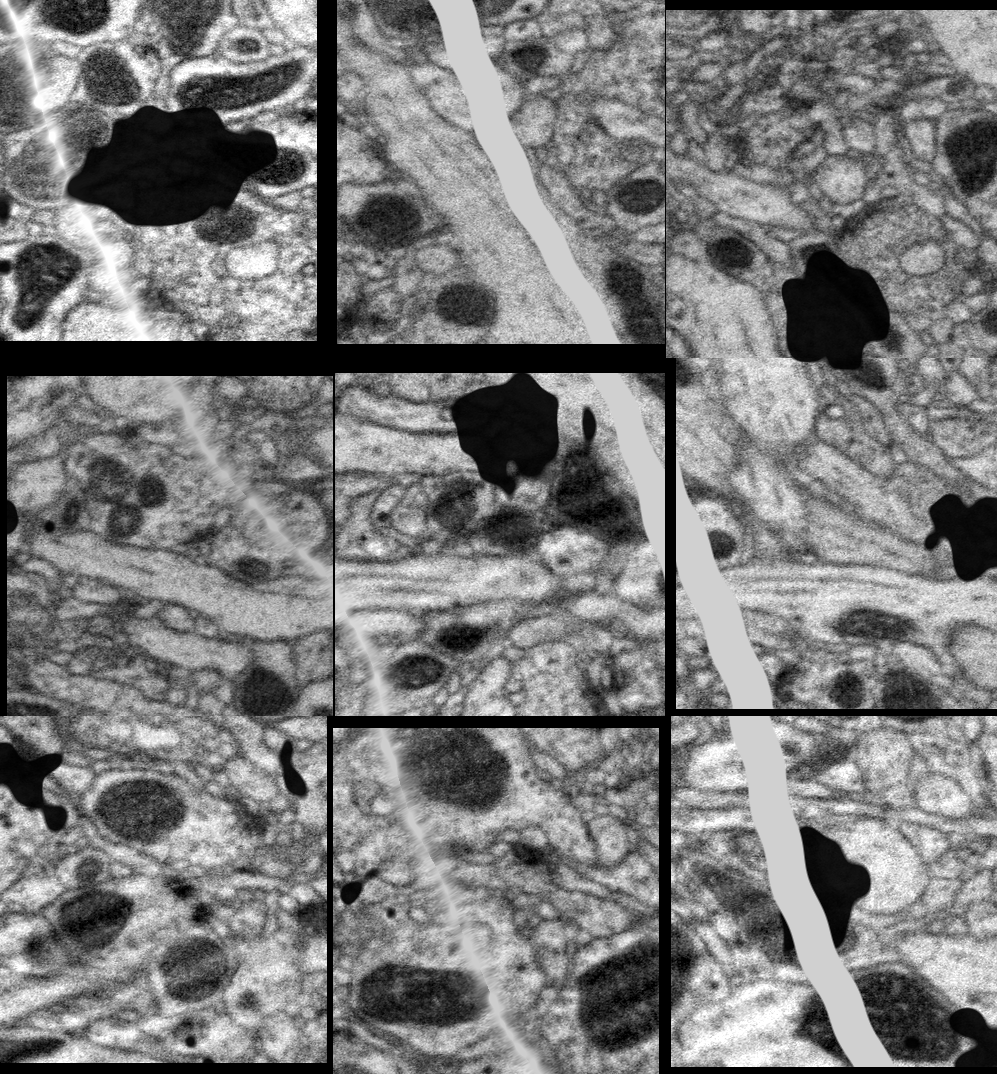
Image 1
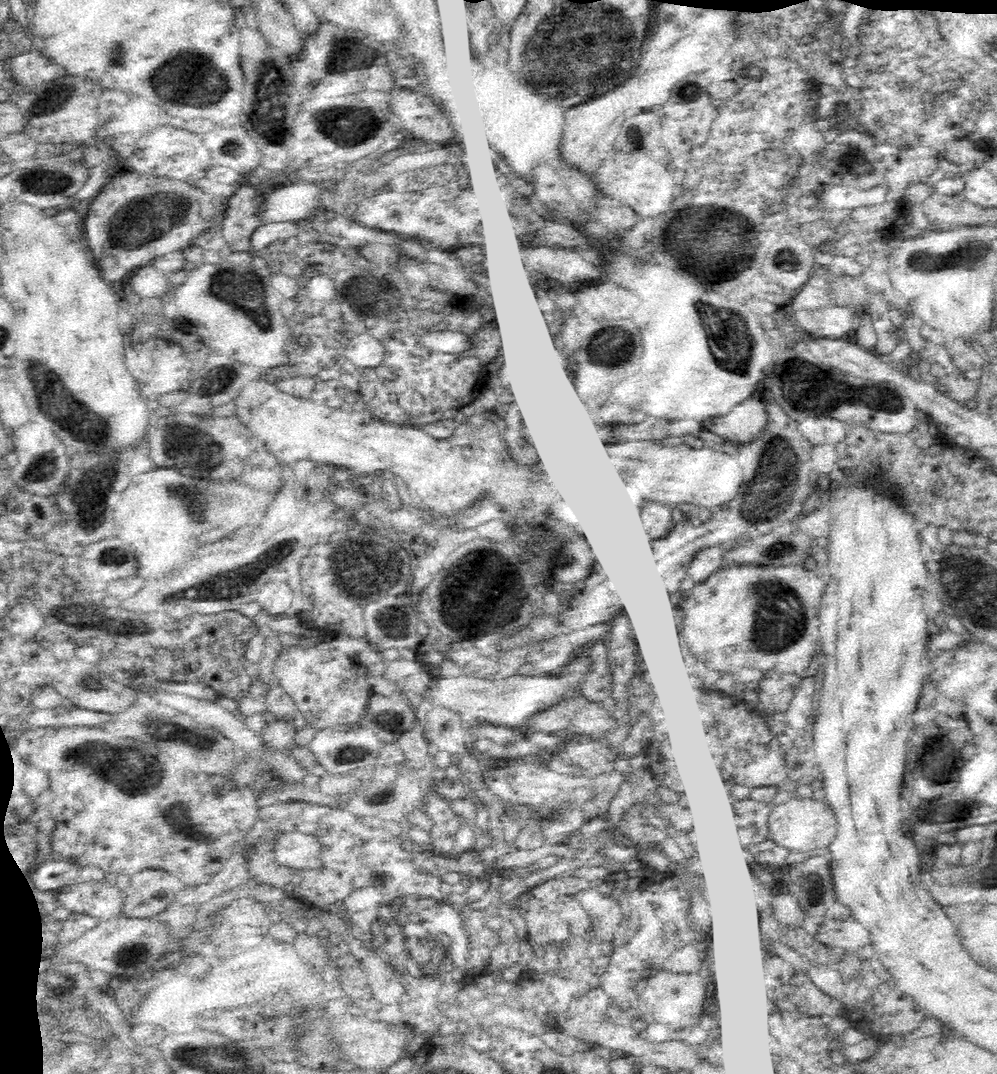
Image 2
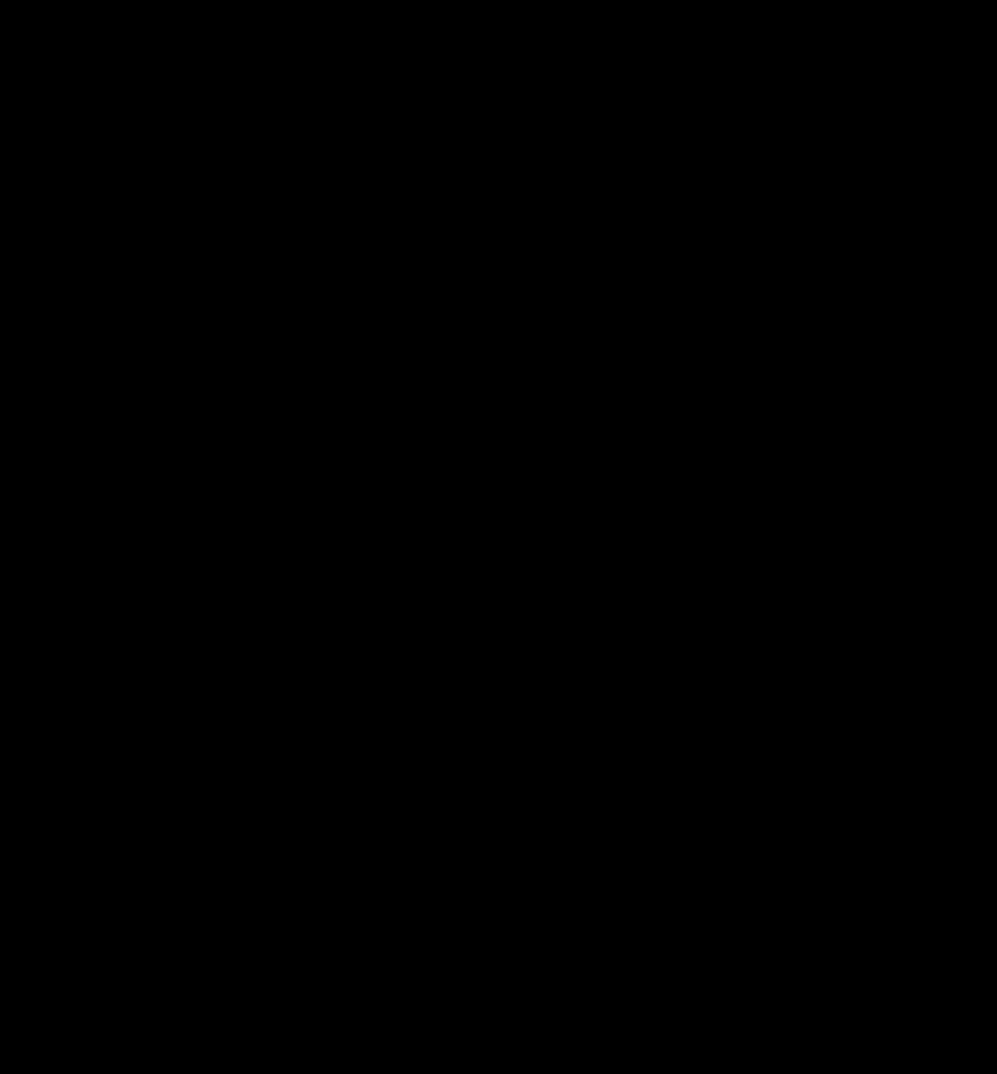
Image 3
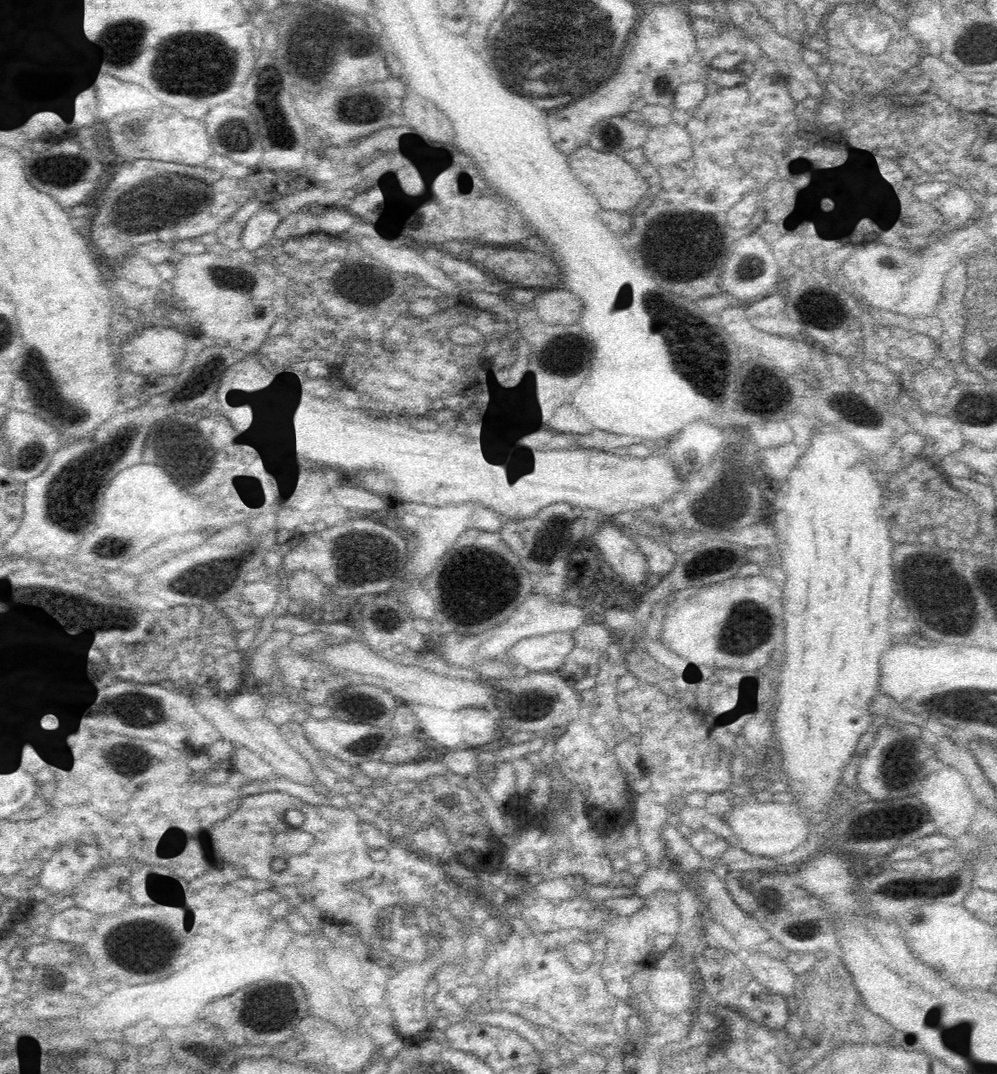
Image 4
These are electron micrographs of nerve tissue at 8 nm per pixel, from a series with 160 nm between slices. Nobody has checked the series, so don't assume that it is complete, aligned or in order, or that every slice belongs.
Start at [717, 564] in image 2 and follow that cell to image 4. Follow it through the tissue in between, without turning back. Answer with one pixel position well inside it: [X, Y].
[661, 561]

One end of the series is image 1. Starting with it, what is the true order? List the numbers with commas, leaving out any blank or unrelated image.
1, 4, 2

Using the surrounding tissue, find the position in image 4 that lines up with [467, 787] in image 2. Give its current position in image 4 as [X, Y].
[459, 780]

